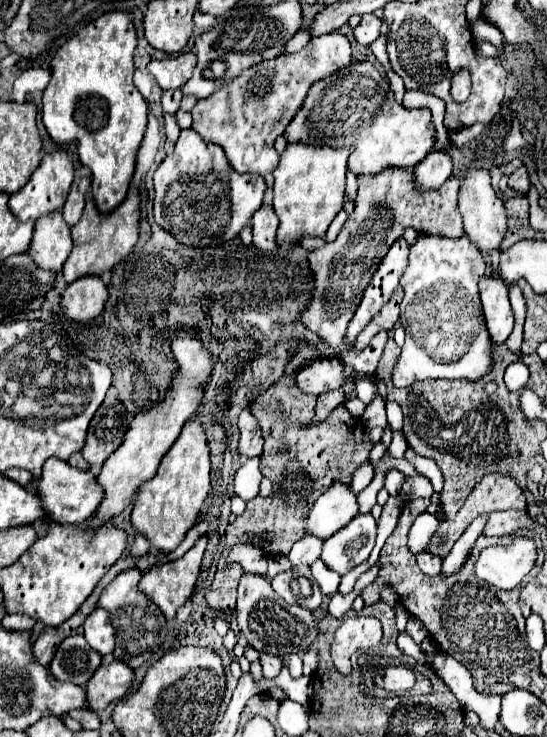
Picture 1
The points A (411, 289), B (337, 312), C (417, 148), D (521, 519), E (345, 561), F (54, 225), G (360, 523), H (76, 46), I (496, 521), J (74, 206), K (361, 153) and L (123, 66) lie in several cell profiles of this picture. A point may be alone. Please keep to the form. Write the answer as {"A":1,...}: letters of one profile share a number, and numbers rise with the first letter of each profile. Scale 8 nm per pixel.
{"A":1,"B":2,"C":3,"D":4,"E":5,"F":6,"G":5,"H":7,"I":4,"J":8,"K":3,"L":7}

